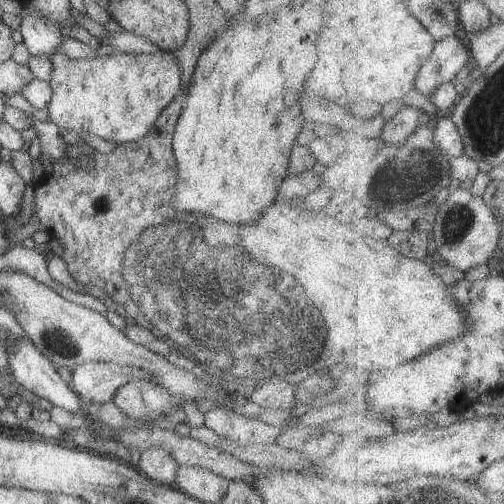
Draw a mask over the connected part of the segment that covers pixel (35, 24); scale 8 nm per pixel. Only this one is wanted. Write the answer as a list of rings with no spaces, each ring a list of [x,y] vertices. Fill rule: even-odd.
[[[28,12],[20,26],[23,44],[28,48],[31,56],[54,56],[54,52],[62,47],[62,34],[60,28],[48,20],[46,16],[40,16],[38,12]]]

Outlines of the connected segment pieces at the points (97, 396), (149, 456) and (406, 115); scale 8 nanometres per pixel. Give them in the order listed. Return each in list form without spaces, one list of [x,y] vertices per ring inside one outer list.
[[[86,362],[72,369],[70,386],[82,401],[105,404],[112,401],[120,386],[136,380],[153,382],[154,376],[140,368]]]
[[[152,446],[141,453],[137,468],[151,480],[156,480],[158,484],[173,486],[176,483],[178,467],[176,460],[164,448]]]
[[[406,107],[388,120],[382,138],[387,143],[404,144],[419,129],[426,115],[418,107]]]

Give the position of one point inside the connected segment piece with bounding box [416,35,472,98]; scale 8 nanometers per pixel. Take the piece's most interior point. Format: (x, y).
(451, 55)

